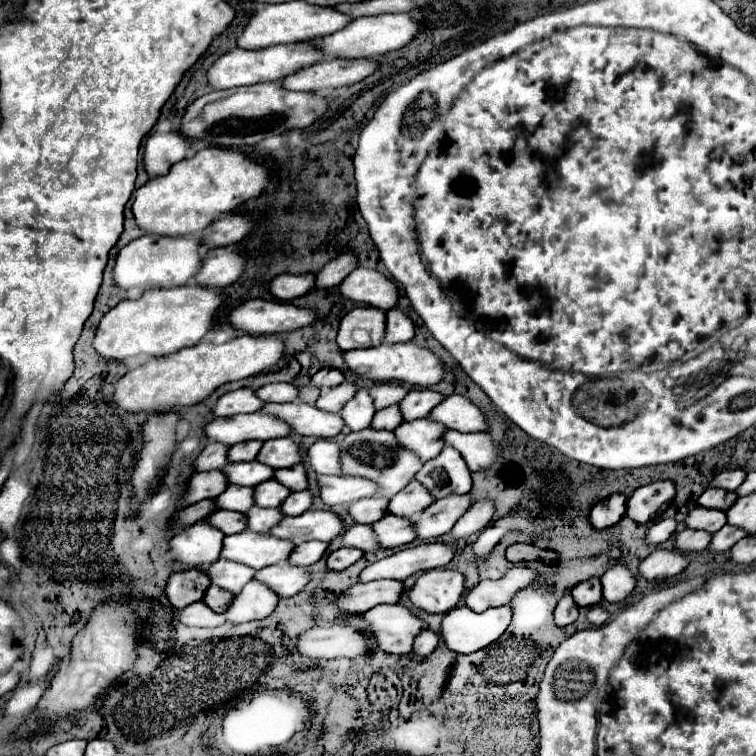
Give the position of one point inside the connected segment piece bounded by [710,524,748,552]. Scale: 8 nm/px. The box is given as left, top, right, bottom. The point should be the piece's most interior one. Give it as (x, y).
(724, 540)

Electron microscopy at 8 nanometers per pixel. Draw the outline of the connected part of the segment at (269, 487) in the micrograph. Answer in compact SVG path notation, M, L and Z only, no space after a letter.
M266 480L264 484L256 486L256 504L258 506L280 506L288 496L292 494L290 488L286 488L284 484L272 480Z

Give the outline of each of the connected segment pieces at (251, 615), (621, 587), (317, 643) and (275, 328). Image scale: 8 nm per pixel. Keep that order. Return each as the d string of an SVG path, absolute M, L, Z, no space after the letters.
M254 578L242 588L240 594L236 594L230 608L226 610L226 618L236 624L262 620L274 612L274 608L278 606L278 600L280 596L270 586Z
M612 566L600 580L604 580L604 600L608 602L622 602L636 586L634 574L622 566Z
M332 624L304 632L298 640L298 650L308 658L358 658L368 650L368 640L366 634L350 624Z
M248 300L230 312L230 322L234 328L246 330L248 334L278 334L290 332L302 326L308 326L316 320L316 312L310 308L298 308L286 302L268 302L268 300Z

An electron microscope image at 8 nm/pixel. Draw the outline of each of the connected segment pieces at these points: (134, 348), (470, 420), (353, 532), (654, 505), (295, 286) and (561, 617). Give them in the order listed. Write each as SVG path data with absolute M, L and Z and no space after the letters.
M184 284L174 288L150 288L136 300L118 302L98 324L98 332L94 338L94 348L100 356L112 360L128 360L128 358L150 358L150 356L166 356L178 352L180 348L198 344L214 326L214 316L218 308L226 302L226 294L220 288L206 288L200 284Z
M462 394L446 396L432 412L430 418L442 422L450 430L458 432L486 432L488 420L482 410Z
M354 524L354 526L346 528L346 532L342 534L342 542L344 542L344 546L360 548L364 552L374 552L380 548L372 526L366 526L366 524Z
M658 480L646 486L640 486L634 490L634 494L628 500L628 512L626 516L636 522L648 522L652 516L660 510L664 502L670 502L676 494L674 482L670 480Z
M280 274L270 282L270 292L278 300L292 300L308 294L316 286L316 274Z
M562 596L560 602L556 604L554 616L556 616L556 624L558 626L568 626L578 618L578 604L572 600L572 596Z

